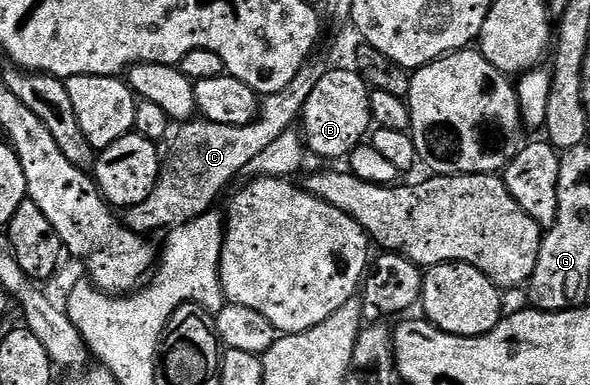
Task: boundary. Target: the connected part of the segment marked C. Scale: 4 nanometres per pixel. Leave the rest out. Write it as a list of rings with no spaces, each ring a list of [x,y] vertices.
[[[337,38],[327,48],[314,51],[313,55],[300,67],[291,82],[283,88],[264,97],[258,105],[257,119],[250,124],[215,123],[204,118],[194,118],[182,123],[170,139],[168,154],[162,159],[156,188],[141,203],[126,209],[123,222],[128,228],[144,236],[151,232],[168,231],[193,221],[203,213],[210,211],[215,200],[238,174],[242,175],[248,162],[264,149],[271,146],[280,134],[300,119],[307,98],[315,90],[316,83],[332,70],[354,70],[357,66],[356,41]]]

